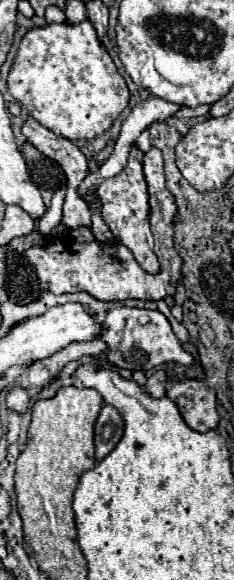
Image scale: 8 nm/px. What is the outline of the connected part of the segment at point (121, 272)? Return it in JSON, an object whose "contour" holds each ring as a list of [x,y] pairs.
{"contour":[[[151,148],[143,160],[143,172],[149,186],[149,206],[151,206],[151,230],[155,236],[155,252],[161,262],[161,272],[157,276],[147,274],[135,262],[133,254],[121,244],[101,244],[101,242],[75,242],[71,238],[57,240],[43,248],[29,248],[25,258],[35,266],[37,278],[43,290],[53,294],[73,294],[73,292],[87,292],[101,302],[115,302],[115,300],[163,300],[173,296],[177,286],[183,282],[183,260],[173,246],[173,218],[177,216],[175,196],[169,192],[165,184],[165,170],[163,170],[163,156],[159,148]]]}

